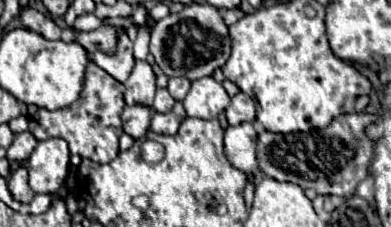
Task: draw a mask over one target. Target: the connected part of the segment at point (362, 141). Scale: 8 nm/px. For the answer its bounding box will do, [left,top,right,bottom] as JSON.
[257,113,375,197]

